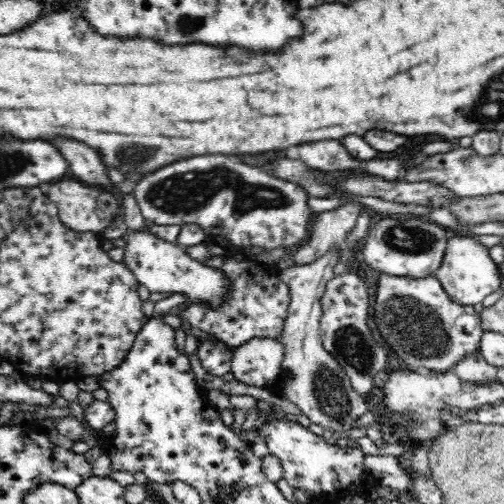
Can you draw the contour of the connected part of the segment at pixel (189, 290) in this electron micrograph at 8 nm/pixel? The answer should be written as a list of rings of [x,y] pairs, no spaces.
[[[136,231],[125,247],[123,263],[134,273],[140,285],[150,292],[162,292],[162,296],[181,294],[189,306],[206,305],[220,310],[230,302],[231,280],[219,269],[212,268],[188,255],[186,248],[144,231]]]

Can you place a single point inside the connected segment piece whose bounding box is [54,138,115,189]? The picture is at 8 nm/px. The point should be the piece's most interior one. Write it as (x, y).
(84, 163)

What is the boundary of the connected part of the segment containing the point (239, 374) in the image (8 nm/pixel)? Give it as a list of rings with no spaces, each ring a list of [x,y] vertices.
[[[255,337],[232,352],[231,372],[236,381],[260,388],[275,387],[285,352],[279,339]]]

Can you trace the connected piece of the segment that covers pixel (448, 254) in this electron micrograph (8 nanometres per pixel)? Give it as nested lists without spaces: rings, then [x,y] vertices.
[[[455,236],[447,240],[444,256],[434,275],[452,301],[464,306],[474,306],[500,288],[503,275],[501,266],[490,257],[488,250],[488,247],[480,244],[473,236]]]

